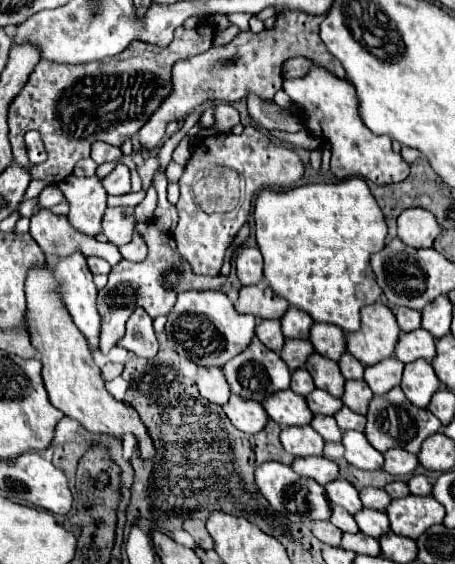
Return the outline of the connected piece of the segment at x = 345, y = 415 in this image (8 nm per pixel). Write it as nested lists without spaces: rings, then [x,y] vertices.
[[[342,406],[342,410],[338,414],[334,414],[336,422],[338,422],[338,428],[342,432],[346,430],[356,430],[356,432],[364,432],[364,426],[366,426],[366,416],[362,414],[354,414],[352,410],[348,410],[346,406]]]

